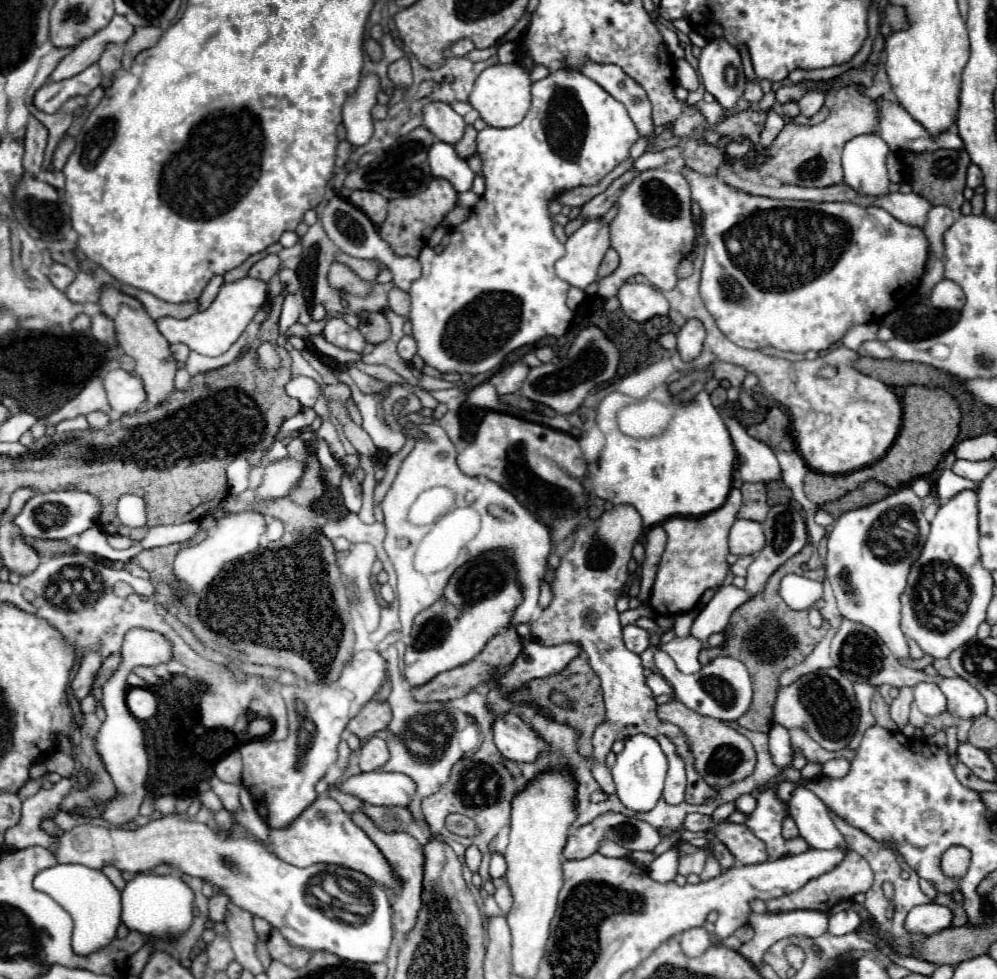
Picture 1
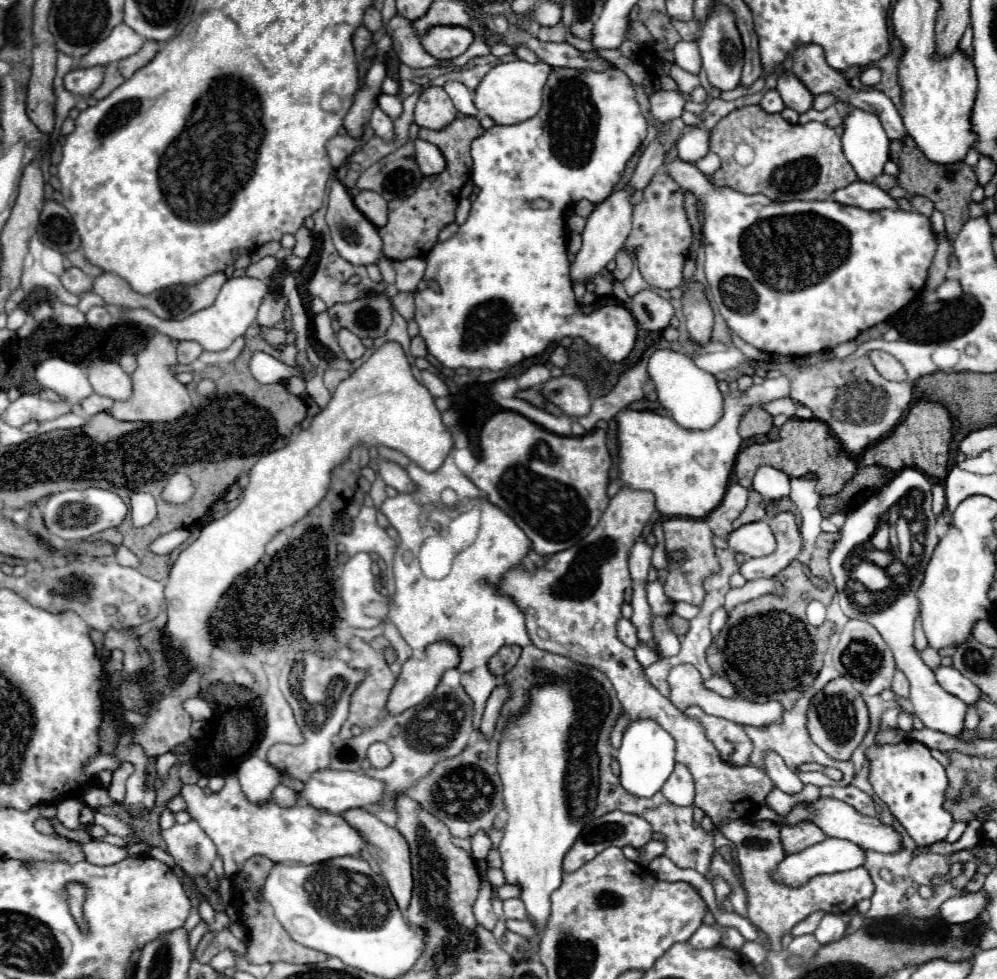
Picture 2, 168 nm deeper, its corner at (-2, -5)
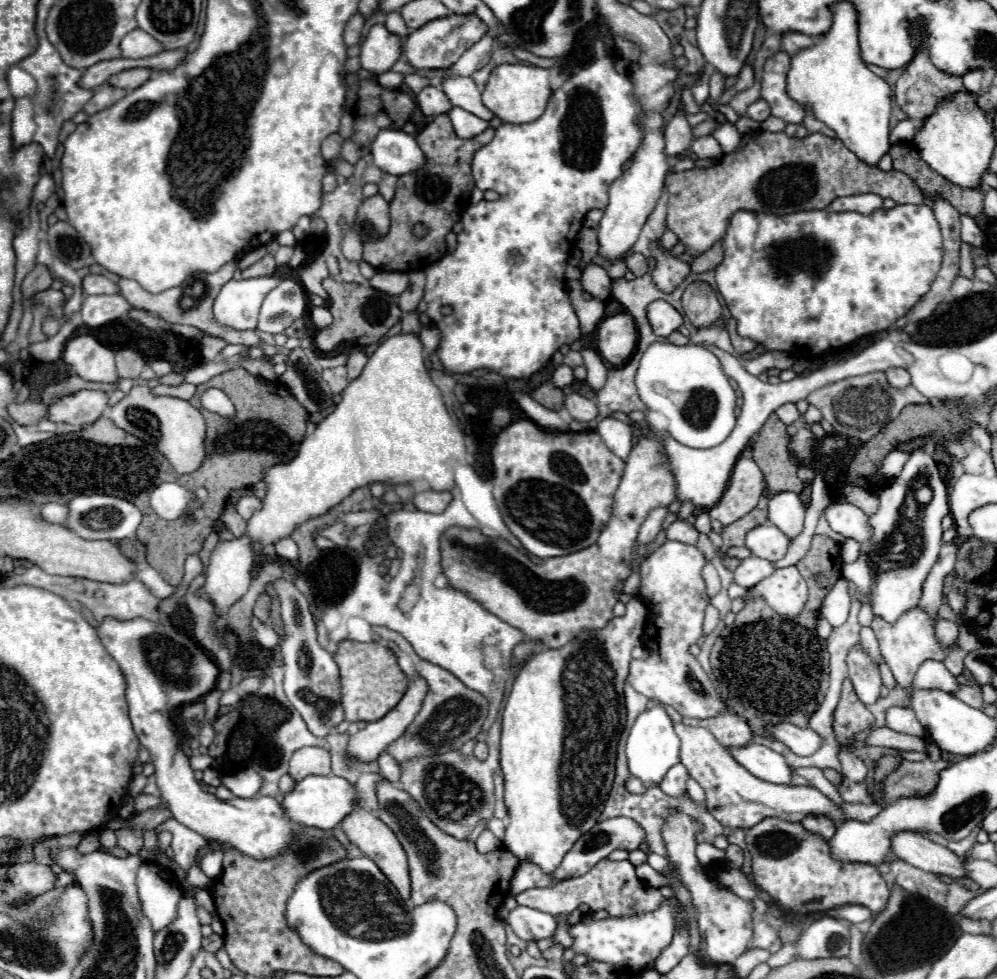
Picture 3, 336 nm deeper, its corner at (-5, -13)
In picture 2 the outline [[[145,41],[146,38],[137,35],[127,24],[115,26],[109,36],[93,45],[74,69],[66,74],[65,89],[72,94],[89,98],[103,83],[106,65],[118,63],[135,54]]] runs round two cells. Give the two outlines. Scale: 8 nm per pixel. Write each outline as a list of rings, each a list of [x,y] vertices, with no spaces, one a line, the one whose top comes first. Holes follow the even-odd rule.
[[[121,23],[110,32],[109,36],[93,45],[93,48],[82,56],[77,65],[81,68],[103,66],[118,63],[141,49],[146,38],[137,35],[127,24]]]
[[[97,65],[89,68],[75,66],[64,77],[64,87],[70,93],[90,97],[103,83],[105,67]]]

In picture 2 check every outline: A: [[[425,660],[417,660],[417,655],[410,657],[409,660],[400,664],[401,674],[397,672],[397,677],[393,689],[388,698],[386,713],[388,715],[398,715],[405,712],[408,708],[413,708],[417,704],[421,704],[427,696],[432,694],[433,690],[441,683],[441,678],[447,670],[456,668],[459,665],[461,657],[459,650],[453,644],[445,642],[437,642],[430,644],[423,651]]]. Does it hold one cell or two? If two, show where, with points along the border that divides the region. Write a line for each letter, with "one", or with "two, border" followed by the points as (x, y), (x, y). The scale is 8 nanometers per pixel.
A: one

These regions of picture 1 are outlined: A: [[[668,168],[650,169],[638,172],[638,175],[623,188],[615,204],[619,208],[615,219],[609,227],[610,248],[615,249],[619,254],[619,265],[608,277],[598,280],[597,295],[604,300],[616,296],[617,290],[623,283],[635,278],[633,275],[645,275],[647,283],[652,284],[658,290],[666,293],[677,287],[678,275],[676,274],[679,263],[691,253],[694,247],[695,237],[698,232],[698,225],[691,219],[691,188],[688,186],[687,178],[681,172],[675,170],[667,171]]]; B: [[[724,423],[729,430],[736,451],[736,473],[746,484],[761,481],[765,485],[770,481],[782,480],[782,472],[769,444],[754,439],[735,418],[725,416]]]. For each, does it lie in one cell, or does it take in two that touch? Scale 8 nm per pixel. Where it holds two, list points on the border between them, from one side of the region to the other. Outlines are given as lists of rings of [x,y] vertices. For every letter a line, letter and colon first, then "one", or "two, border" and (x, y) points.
A: one
B: one

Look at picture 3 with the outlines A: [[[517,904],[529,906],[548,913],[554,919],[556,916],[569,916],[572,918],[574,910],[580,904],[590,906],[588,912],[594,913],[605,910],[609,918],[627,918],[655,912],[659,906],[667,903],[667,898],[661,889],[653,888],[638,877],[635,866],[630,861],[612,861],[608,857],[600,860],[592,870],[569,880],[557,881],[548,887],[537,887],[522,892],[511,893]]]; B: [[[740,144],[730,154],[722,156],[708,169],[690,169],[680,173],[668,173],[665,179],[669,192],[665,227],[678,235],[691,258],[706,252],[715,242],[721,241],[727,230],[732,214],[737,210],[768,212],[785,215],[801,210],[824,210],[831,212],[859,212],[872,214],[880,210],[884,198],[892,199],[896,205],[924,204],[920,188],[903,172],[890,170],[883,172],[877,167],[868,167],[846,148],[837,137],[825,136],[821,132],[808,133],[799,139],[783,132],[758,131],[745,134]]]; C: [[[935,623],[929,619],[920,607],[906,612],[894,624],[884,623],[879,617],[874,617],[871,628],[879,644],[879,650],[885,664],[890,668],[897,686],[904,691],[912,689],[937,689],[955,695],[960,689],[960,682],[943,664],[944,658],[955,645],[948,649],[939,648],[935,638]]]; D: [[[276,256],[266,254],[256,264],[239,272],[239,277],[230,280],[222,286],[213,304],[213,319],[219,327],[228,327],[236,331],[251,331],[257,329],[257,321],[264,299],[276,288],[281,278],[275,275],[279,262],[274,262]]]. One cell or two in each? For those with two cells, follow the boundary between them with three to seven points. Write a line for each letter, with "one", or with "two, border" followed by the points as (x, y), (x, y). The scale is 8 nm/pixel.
A: one
B: two, border (883, 199), (877, 193), (854, 193), (837, 197), (827, 208)
C: two, border (942, 661), (937, 658), (926, 659), (915, 672), (914, 688)
D: two, border (274, 275), (248, 278), (238, 277)

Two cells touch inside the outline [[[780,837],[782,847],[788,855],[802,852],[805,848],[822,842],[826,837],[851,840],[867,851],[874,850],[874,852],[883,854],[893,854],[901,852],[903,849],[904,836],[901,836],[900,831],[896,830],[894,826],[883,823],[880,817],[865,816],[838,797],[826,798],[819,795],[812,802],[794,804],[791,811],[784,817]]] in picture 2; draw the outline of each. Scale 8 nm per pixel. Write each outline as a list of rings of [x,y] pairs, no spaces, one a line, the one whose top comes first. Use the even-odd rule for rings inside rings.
[[[819,795],[812,802],[794,804],[791,811],[784,817],[784,823],[787,823],[788,826],[795,826],[795,824],[805,821],[817,824],[821,831],[825,832],[826,837],[851,840],[851,842],[861,845],[867,851],[874,850],[874,852],[883,854],[893,854],[901,852],[903,849],[904,836],[901,836],[900,831],[896,830],[894,826],[883,823],[880,817],[861,814],[853,806],[838,799],[838,797],[826,798]]]
[[[805,821],[795,824],[795,826],[782,823],[780,837],[782,847],[788,855],[802,852],[805,848],[822,842],[825,840],[826,834],[814,822]]]

